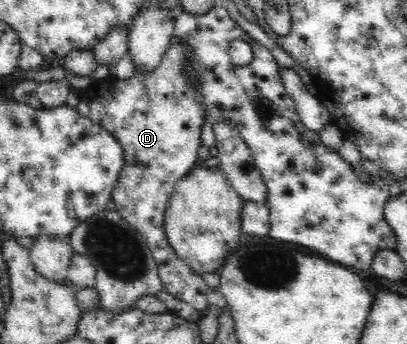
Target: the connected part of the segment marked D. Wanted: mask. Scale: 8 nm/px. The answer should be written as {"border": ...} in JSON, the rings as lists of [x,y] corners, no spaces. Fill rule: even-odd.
{"border":[[[173,40],[166,54],[163,55],[159,68],[155,68],[151,73],[135,71],[134,76],[129,80],[119,80],[109,76],[102,81],[94,82],[89,89],[78,91],[78,103],[74,108],[79,115],[91,119],[93,123],[107,130],[111,136],[115,136],[121,144],[123,168],[115,183],[112,201],[120,217],[146,239],[146,244],[157,264],[157,275],[161,280],[162,290],[178,300],[187,302],[194,310],[205,316],[212,308],[208,301],[210,289],[201,276],[195,274],[184,261],[179,259],[167,240],[164,223],[164,213],[175,185],[187,176],[191,168],[201,163],[197,149],[201,145],[199,131],[201,125],[205,123],[205,110],[201,98],[189,86],[191,80],[183,68],[183,57],[185,57],[185,48]]]}

